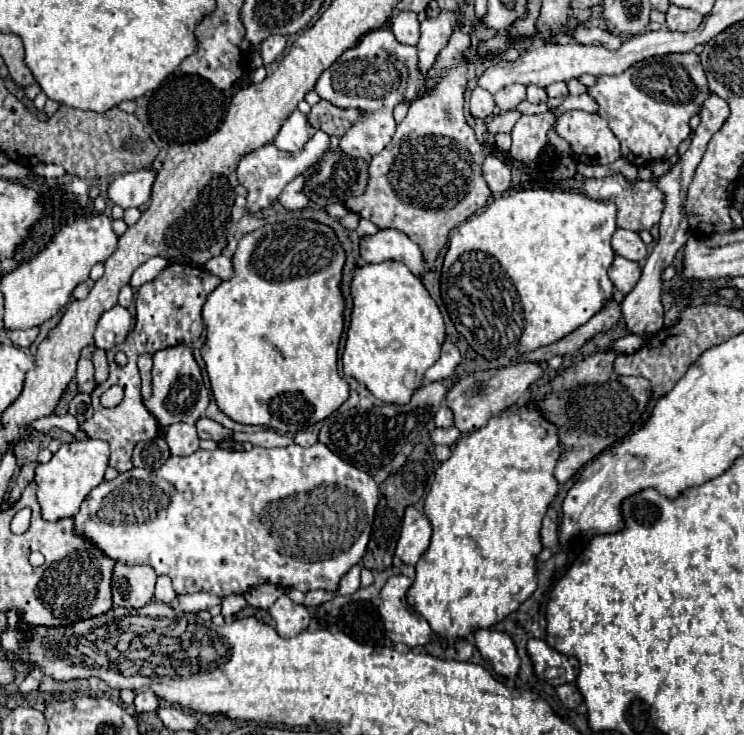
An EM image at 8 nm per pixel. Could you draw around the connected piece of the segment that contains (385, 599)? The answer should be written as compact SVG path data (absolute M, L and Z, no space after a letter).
M392 575L380 589L380 607L378 613L384 623L386 635L394 643L406 647L426 645L432 639L428 621L414 613L406 601L406 591L410 589L412 579L406 575Z

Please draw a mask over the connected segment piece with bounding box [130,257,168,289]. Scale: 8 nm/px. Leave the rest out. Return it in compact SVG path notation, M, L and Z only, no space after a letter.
M152 257L150 261L146 261L144 265L140 265L140 267L134 271L130 285L132 285L134 289L142 287L144 283L156 279L156 275L158 275L166 265L168 265L168 261L166 261L164 257Z

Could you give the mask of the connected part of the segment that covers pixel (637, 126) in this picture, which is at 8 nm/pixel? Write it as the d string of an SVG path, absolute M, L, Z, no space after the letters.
M692 51L644 59L620 75L602 75L594 87L588 87L588 95L600 105L598 115L608 121L622 145L622 157L630 163L640 159L640 165L676 153L678 145L690 135L688 121L700 113L710 93L700 57Z

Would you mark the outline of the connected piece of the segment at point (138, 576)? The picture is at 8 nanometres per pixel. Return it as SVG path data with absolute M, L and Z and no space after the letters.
M116 563L112 573L114 605L140 609L154 597L156 573L150 565L124 565Z

